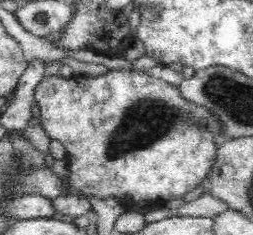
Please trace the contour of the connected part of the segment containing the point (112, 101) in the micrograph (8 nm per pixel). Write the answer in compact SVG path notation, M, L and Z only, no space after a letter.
M109 69L105 74L96 77L78 78L71 76L63 78L60 75L43 77L35 87L34 99L40 109L40 123L46 134L53 140L60 141L66 149L67 169L71 171L65 179L69 193L82 193L86 197L98 197L99 199L107 199L114 197L118 199L127 209L135 208L139 201L169 201L170 199L183 198L186 193L193 191L205 178L209 177L209 173L216 162L216 151L219 143L226 138L222 135L222 123L217 115L210 109L187 101L178 86L171 85L162 79L155 79L148 73L142 71L129 71L128 69Z

